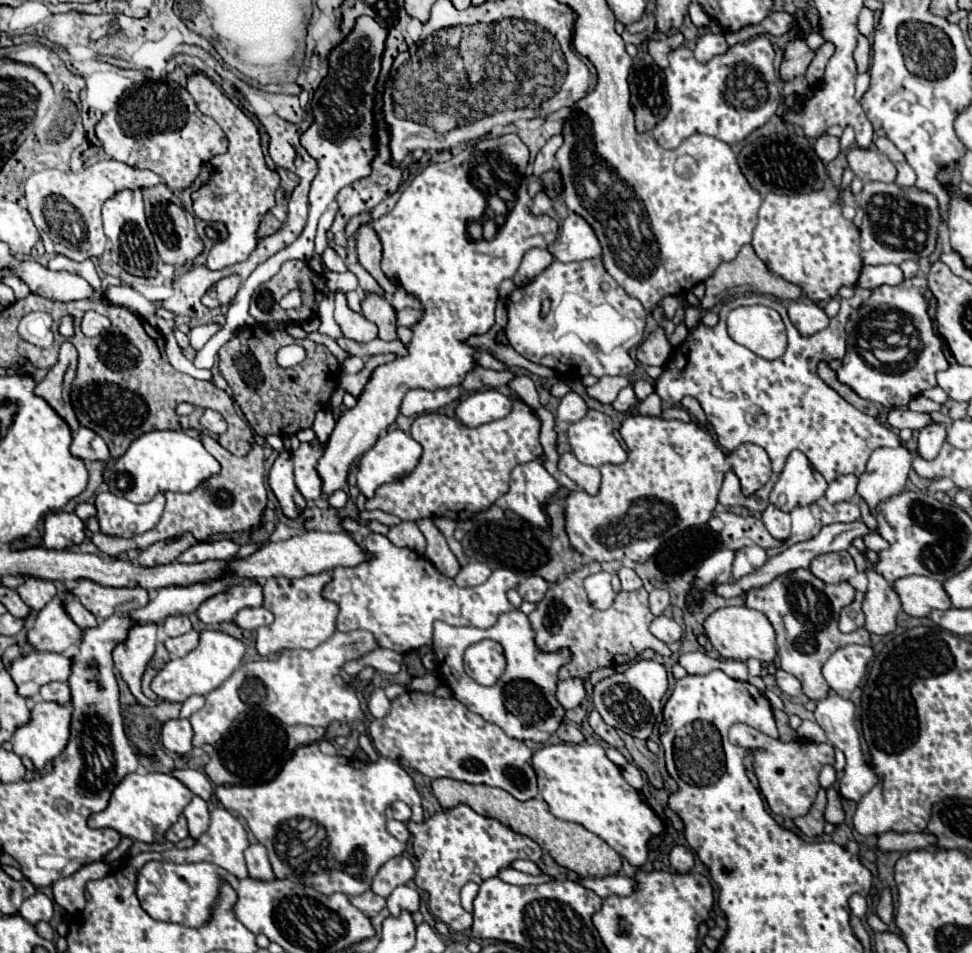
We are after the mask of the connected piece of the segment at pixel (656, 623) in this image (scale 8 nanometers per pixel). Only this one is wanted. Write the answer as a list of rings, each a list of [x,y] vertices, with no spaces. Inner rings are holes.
[[[666,615],[656,617],[656,619],[652,621],[652,625],[650,625],[650,631],[652,631],[654,637],[658,637],[660,641],[664,641],[666,645],[672,645],[672,643],[676,643],[676,641],[682,637],[680,625],[678,625],[674,619],[666,617]]]

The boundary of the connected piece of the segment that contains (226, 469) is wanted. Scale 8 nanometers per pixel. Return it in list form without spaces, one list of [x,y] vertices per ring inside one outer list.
[[[200,435],[200,439],[202,439],[204,447],[214,455],[214,459],[218,459],[218,463],[222,465],[222,471],[218,475],[210,477],[208,481],[204,481],[202,485],[198,485],[192,493],[166,493],[166,509],[164,509],[158,525],[142,535],[124,539],[124,537],[96,533],[92,537],[92,541],[100,551],[116,557],[122,551],[130,551],[130,549],[142,551],[156,541],[174,539],[186,531],[192,533],[198,541],[204,541],[210,535],[218,535],[218,533],[248,531],[260,523],[262,511],[266,509],[266,501],[268,501],[268,493],[266,493],[266,485],[264,485],[264,451],[262,451],[262,447],[258,443],[254,443],[248,455],[236,457],[230,451],[226,451],[210,435]]]

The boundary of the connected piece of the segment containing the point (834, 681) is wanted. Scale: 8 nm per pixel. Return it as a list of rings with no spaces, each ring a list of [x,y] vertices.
[[[846,645],[838,649],[824,665],[822,673],[828,685],[838,693],[852,693],[866,673],[874,651],[870,645]]]

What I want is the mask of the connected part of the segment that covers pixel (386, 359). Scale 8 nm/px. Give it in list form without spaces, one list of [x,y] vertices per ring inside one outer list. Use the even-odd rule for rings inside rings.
[[[394,353],[374,355],[374,357],[370,357],[370,359],[366,361],[366,365],[364,365],[364,369],[362,369],[360,373],[356,373],[356,375],[346,375],[346,373],[342,373],[340,379],[338,379],[338,387],[342,387],[346,393],[350,393],[352,397],[358,399],[358,395],[362,395],[362,387],[370,381],[370,375],[374,373],[374,369],[376,369],[378,365],[390,363],[390,361],[394,361],[394,359],[396,359]]]

